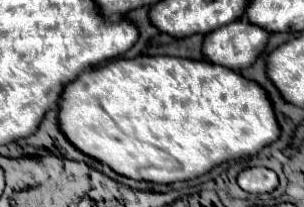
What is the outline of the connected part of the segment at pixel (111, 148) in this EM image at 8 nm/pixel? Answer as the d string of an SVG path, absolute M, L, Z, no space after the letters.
M139 55L139 57L133 57L133 59L115 59L115 61L109 61L107 65L99 67L99 69L89 69L85 73L81 73L63 91L59 121L61 121L61 131L65 133L65 137L75 147L79 147L83 153L99 159L101 163L105 163L107 167L111 167L113 171L117 171L125 177L145 179L145 181L153 181L153 183L175 183L175 181L195 179L195 177L211 171L219 163L259 153L263 147L275 143L281 135L273 101L269 99L267 91L257 81L247 79L247 77L243 77L241 73L237 73L229 67L209 63L207 59L183 59L183 57L169 57L169 55Z

